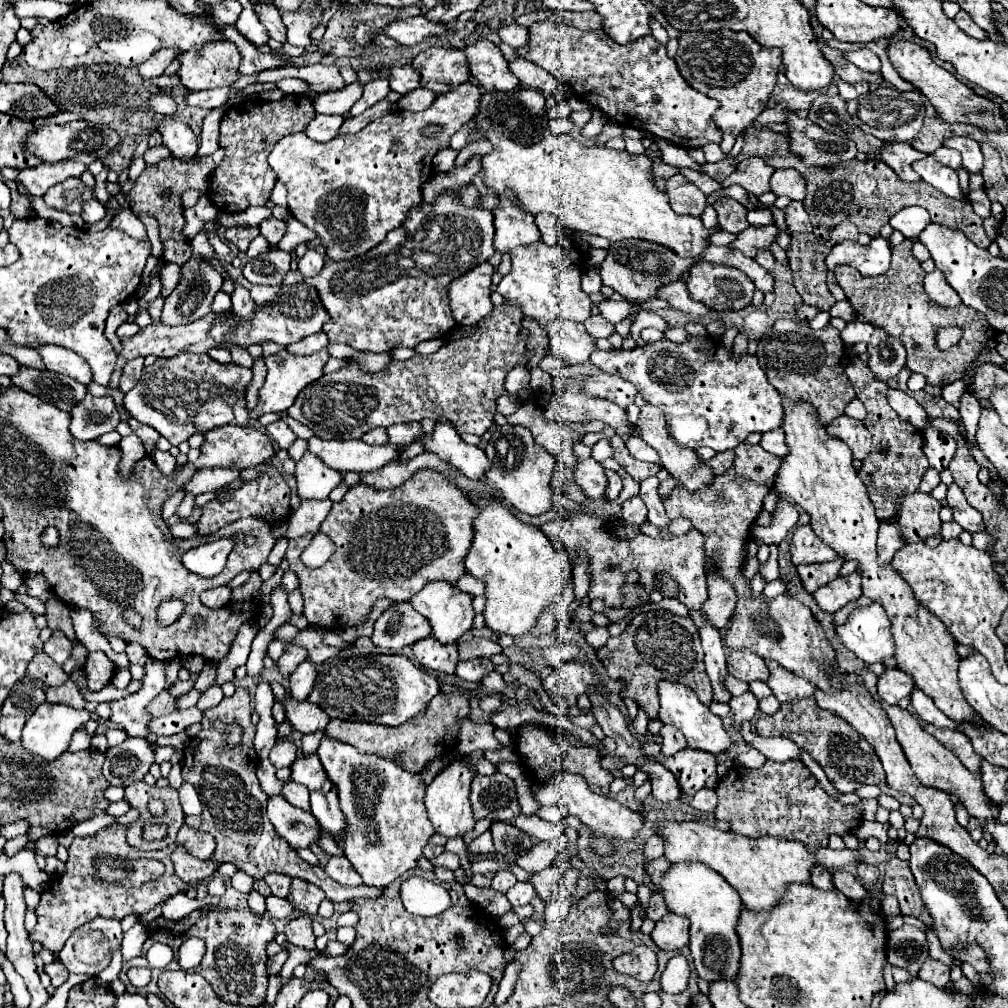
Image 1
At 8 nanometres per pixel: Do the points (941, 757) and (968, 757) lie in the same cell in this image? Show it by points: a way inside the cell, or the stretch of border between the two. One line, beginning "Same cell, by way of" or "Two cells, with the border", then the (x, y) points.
Two cells, with the border (928, 733), (937, 738), (946, 748), (949, 748), (953, 755), (956, 755), (970, 772), (973, 772), (973, 775), (981, 777)

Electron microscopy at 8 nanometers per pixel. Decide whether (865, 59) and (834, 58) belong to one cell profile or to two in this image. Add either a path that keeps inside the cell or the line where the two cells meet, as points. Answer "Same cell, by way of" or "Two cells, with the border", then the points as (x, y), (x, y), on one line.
Two cells, with the border (841, 52), (841, 55), (848, 62), (855, 64), (858, 68), (861, 68), (862, 70), (868, 72), (881, 72)

